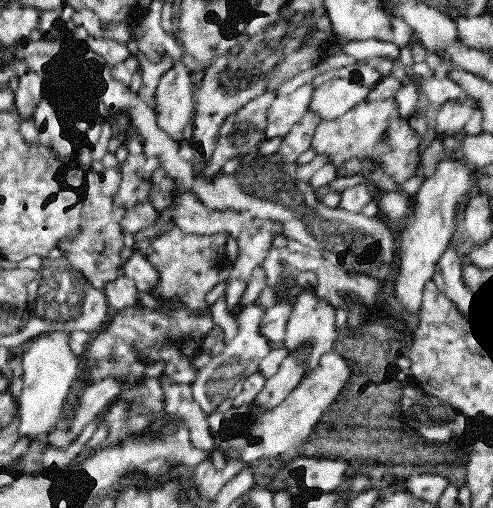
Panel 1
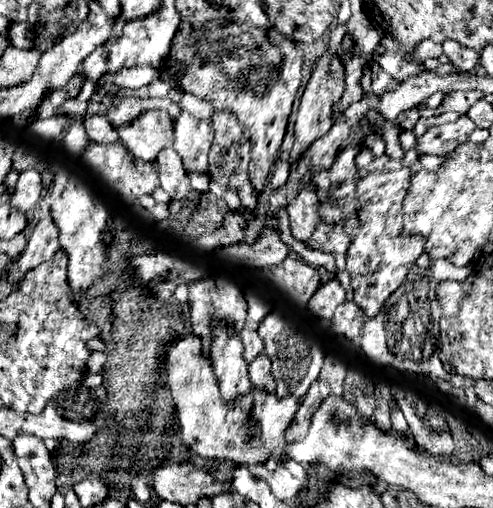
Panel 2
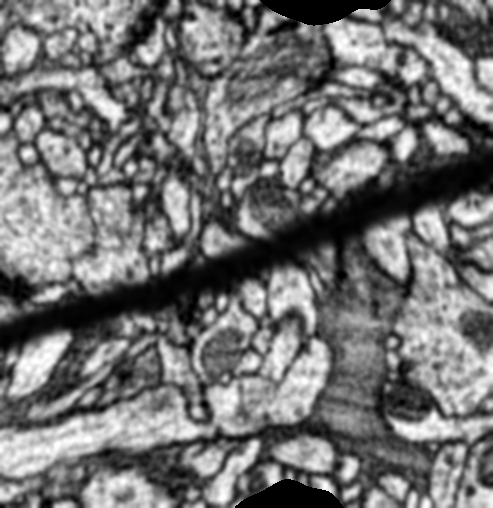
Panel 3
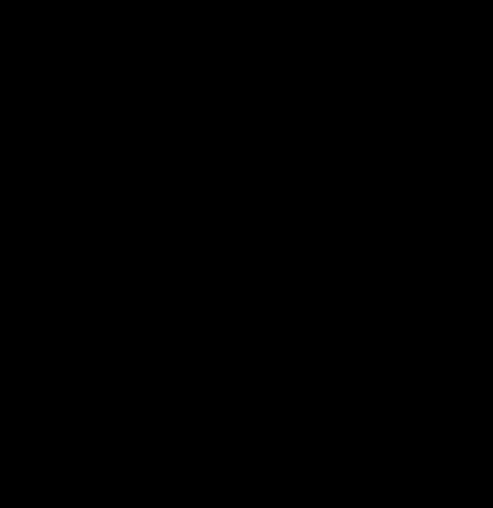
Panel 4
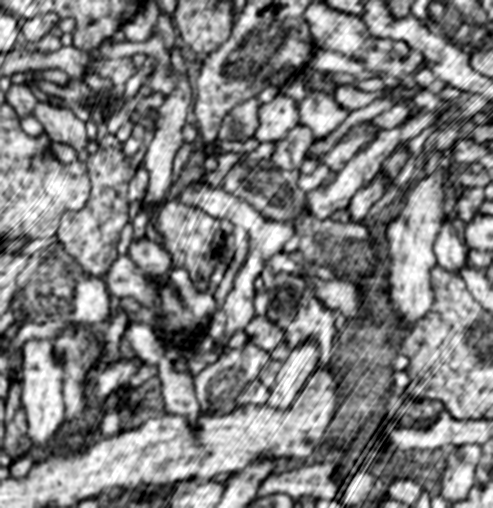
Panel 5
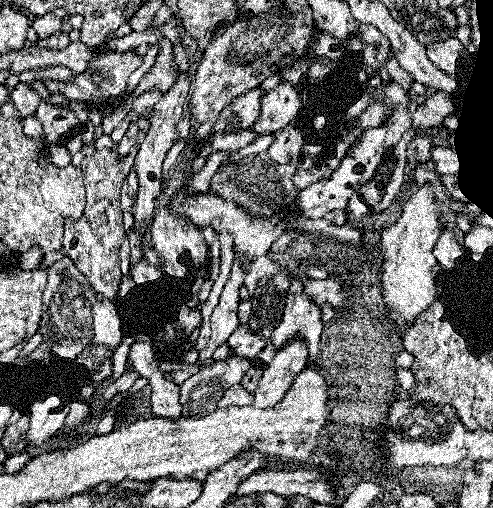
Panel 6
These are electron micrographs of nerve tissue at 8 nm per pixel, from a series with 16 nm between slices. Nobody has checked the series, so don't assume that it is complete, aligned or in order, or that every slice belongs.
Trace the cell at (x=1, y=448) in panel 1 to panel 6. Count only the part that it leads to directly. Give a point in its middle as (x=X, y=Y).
(x=12, y=440)

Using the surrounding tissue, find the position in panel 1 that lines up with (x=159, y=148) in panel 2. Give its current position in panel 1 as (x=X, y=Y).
(x=321, y=111)

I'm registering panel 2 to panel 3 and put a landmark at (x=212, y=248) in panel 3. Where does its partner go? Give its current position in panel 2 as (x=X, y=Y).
(x=274, y=254)

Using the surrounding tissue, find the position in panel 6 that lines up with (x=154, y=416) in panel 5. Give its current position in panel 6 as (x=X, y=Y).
(x=141, y=418)

